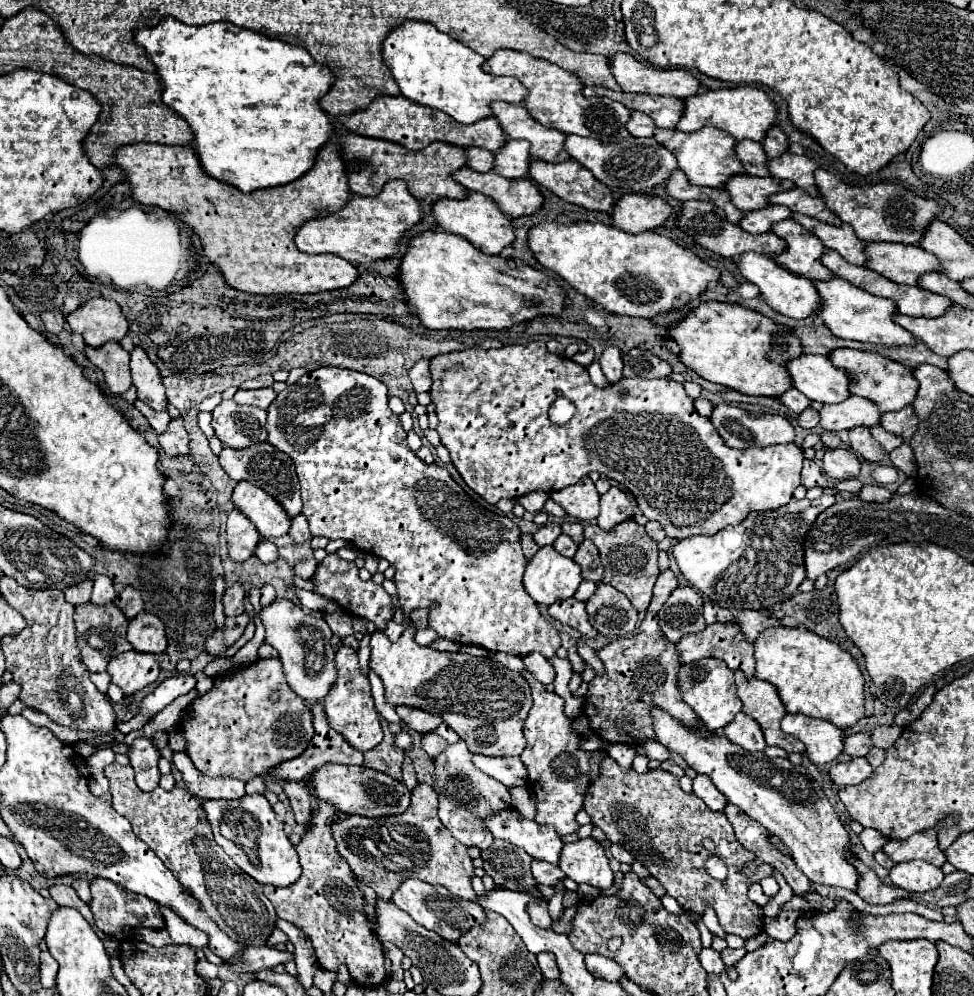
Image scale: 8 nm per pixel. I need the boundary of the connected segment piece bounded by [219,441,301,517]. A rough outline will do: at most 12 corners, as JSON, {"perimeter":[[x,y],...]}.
{"perimeter":[[273,445],[223,447],[219,465],[235,479],[301,513],[299,479]]}

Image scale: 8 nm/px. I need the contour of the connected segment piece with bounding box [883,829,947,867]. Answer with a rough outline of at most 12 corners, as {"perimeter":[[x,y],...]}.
{"perimeter":[[935,829],[903,841],[883,851],[895,863],[923,859],[935,867],[947,861]]}

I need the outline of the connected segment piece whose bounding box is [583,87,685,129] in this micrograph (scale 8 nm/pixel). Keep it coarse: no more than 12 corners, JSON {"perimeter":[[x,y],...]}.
{"perimeter":[[585,87],[585,97],[609,97],[675,129],[683,99]]}

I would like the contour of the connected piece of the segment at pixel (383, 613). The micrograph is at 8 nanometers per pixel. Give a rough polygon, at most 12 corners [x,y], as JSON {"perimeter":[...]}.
{"perimeter":[[327,555],[313,593],[379,631],[393,619],[389,593],[361,581],[355,563]]}

